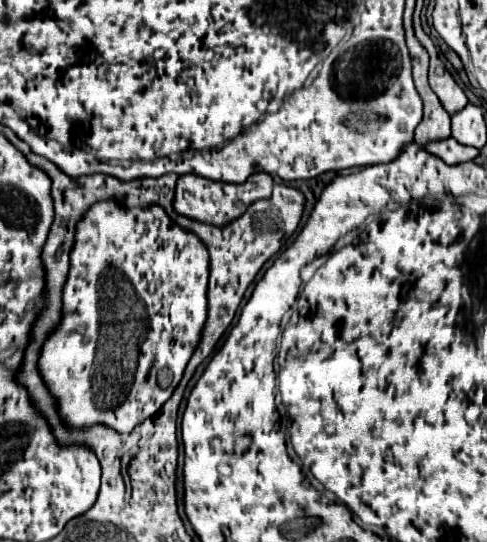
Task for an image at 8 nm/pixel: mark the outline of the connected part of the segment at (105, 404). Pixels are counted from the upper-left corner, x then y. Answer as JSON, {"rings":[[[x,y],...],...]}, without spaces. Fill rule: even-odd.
{"rings":[[[113,198],[113,200],[101,200],[97,204],[91,204],[87,208],[87,212],[83,214],[83,218],[77,222],[75,242],[73,242],[69,260],[71,260],[71,266],[69,266],[69,274],[67,274],[63,294],[61,294],[61,300],[63,300],[61,320],[51,330],[51,334],[47,336],[47,340],[41,348],[41,356],[39,356],[39,362],[37,362],[39,374],[41,374],[49,394],[55,400],[61,424],[65,428],[83,430],[83,428],[89,428],[89,426],[95,426],[95,424],[105,424],[105,426],[109,426],[111,430],[115,430],[119,434],[131,434],[141,422],[153,418],[163,408],[163,404],[171,398],[173,390],[181,382],[181,376],[185,372],[187,362],[191,360],[193,352],[197,350],[197,346],[201,342],[203,326],[205,326],[205,320],[207,320],[209,252],[203,246],[203,242],[199,240],[199,236],[195,236],[193,232],[173,224],[171,218],[167,216],[165,208],[161,208],[159,204],[153,204],[149,208],[125,208]],[[159,374],[165,374],[167,386],[165,386],[165,382],[159,380]]]}

